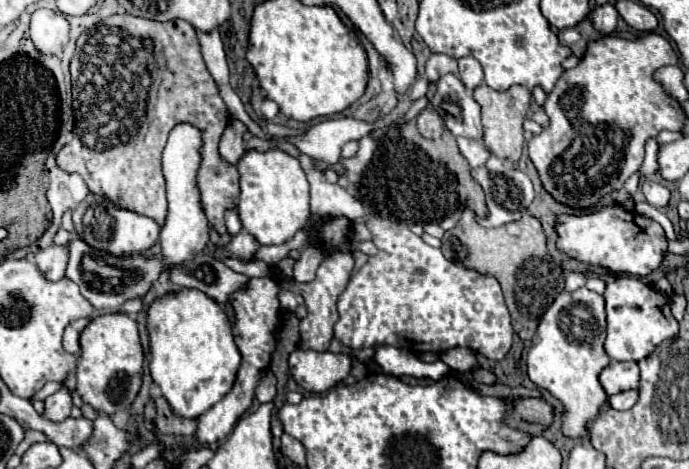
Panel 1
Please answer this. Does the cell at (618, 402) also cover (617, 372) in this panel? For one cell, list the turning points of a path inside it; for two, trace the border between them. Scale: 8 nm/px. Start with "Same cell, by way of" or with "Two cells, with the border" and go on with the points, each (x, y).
Two cells, with the border (609, 397), (613, 396), (614, 394), (619, 394), (620, 392), (637, 390)

